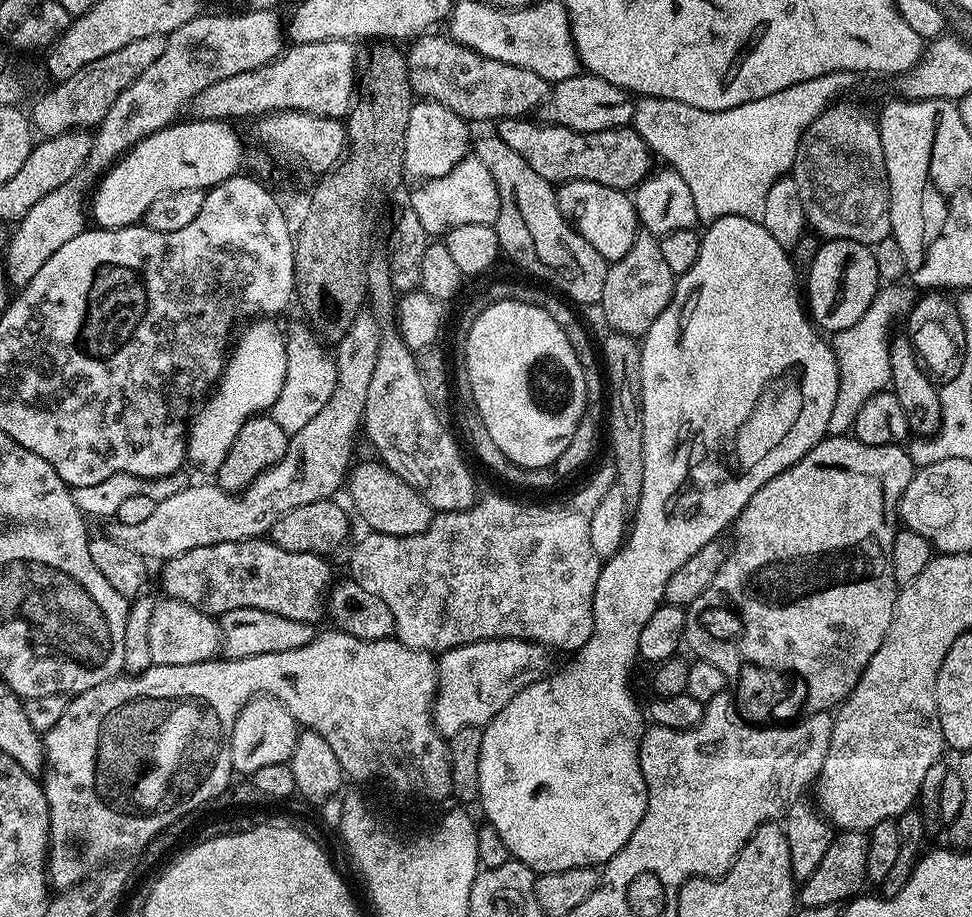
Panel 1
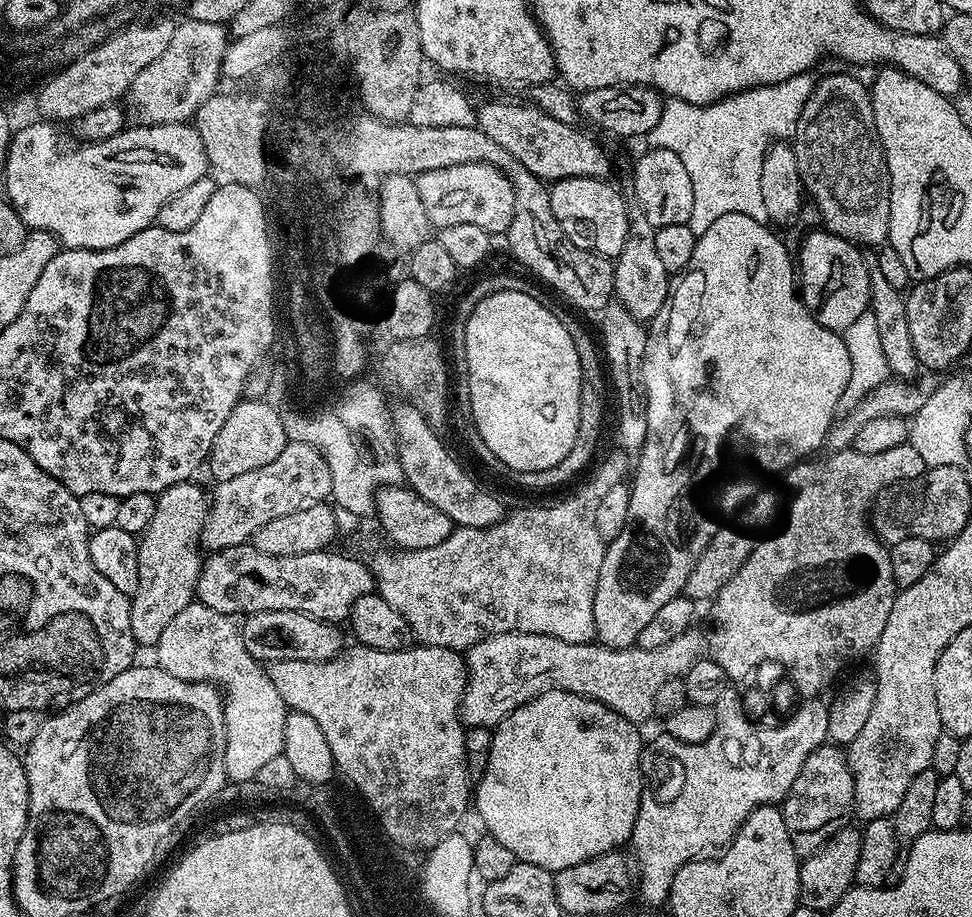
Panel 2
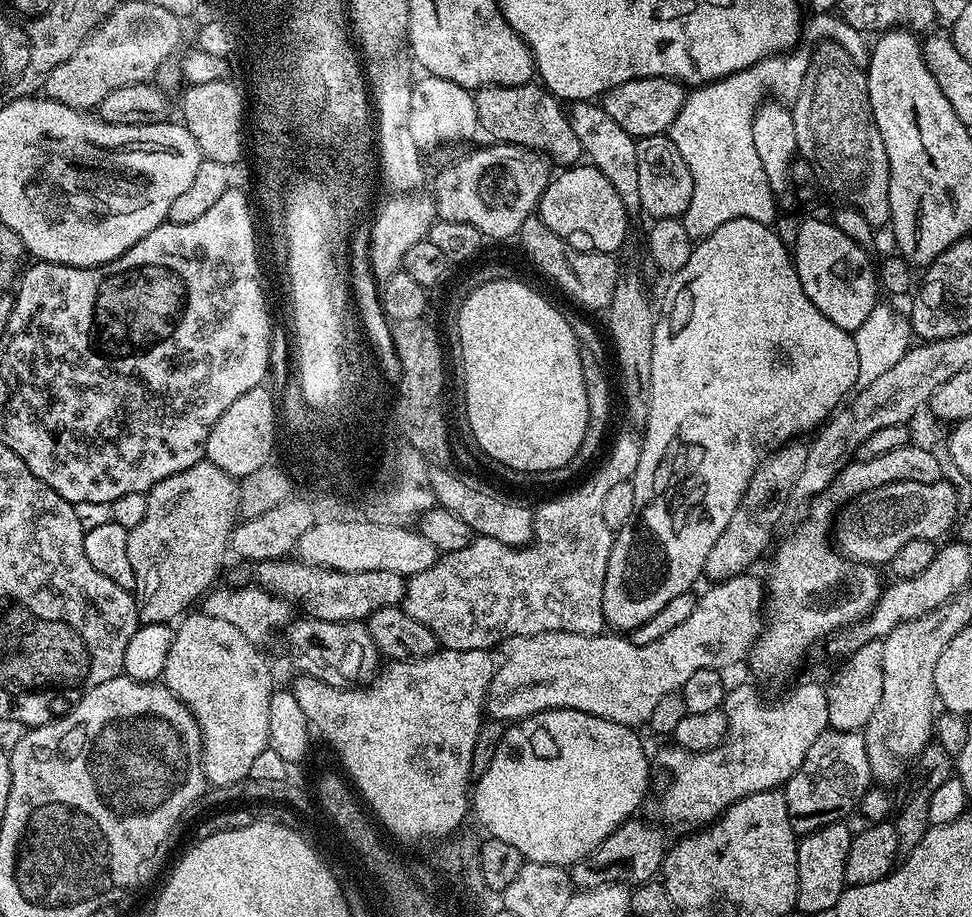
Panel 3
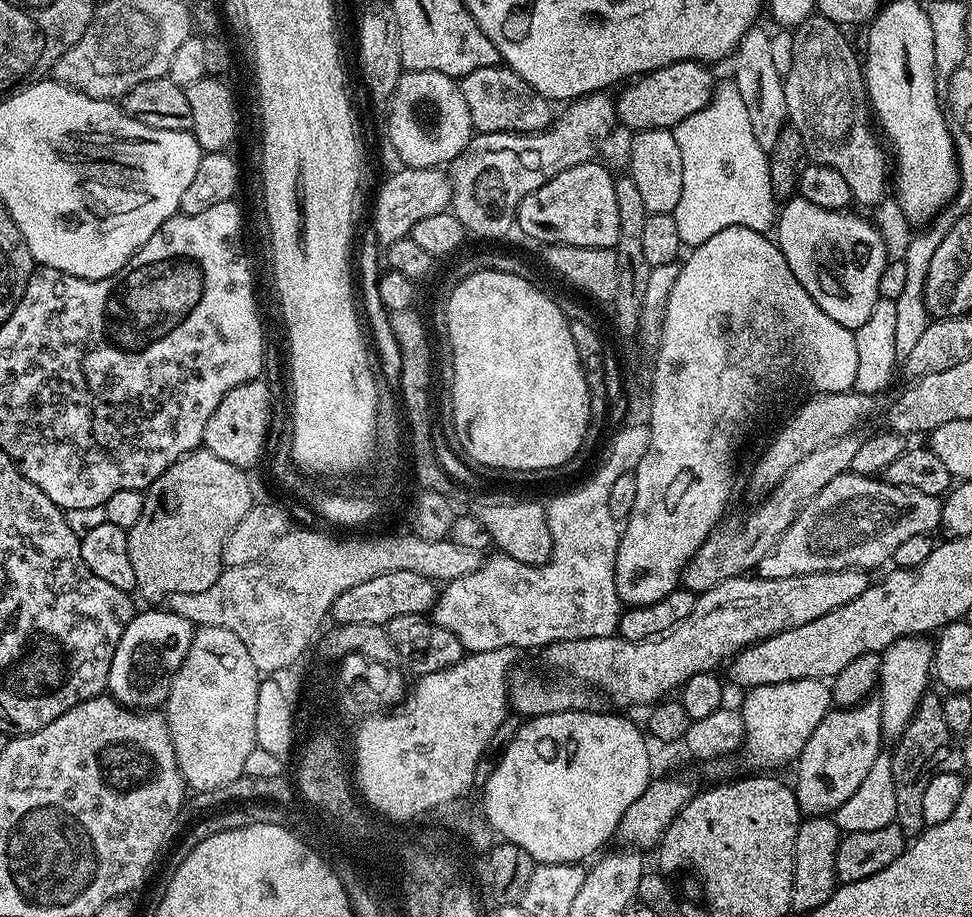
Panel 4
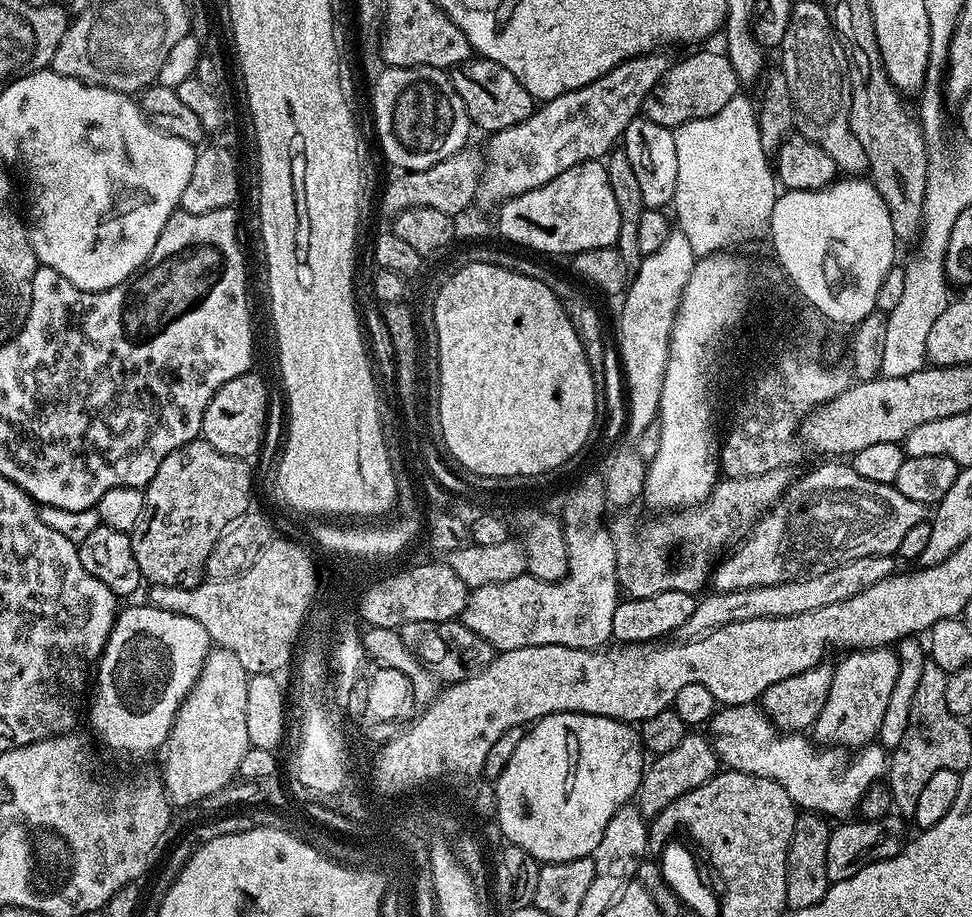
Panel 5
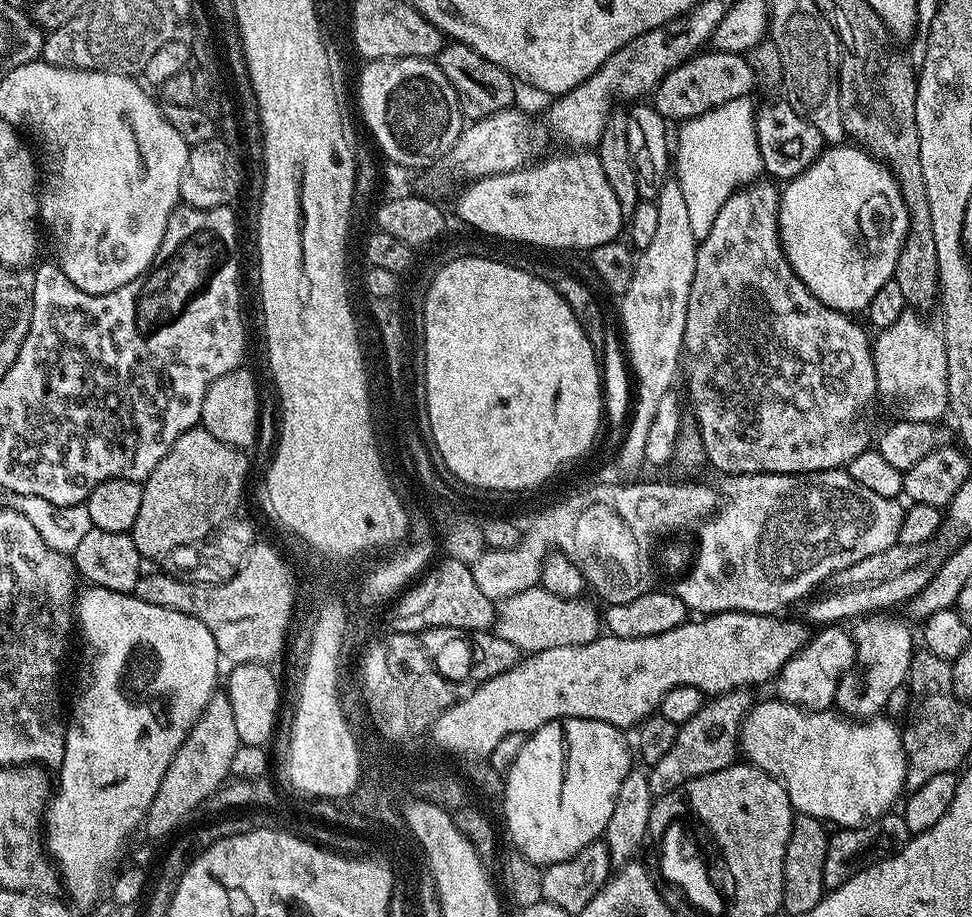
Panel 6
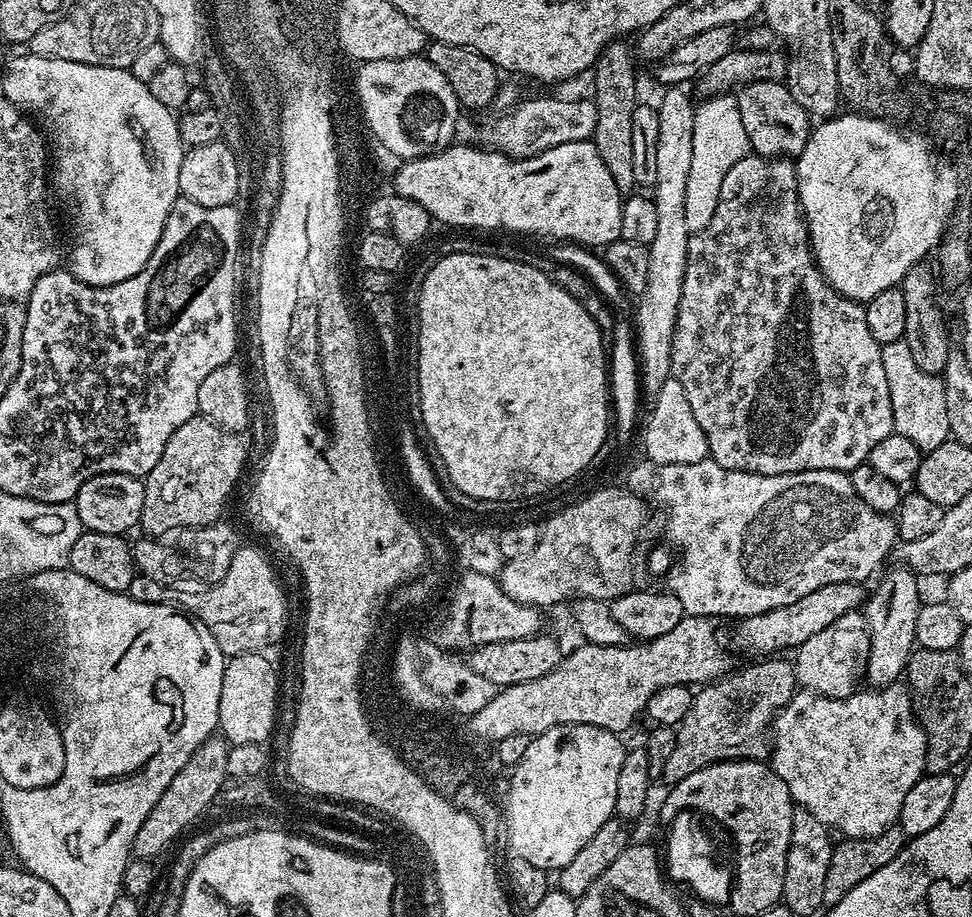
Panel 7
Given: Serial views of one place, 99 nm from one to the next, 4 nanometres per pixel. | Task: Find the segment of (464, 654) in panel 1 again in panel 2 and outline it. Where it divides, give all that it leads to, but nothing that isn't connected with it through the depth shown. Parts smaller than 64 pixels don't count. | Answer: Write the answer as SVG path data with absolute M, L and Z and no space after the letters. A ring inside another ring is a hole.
M696 626L689 628L686 634L678 634L678 638L674 638L674 642L666 642L666 646L658 646L655 650L642 650L635 646L630 648L605 648L604 645L599 642L571 644L570 642L562 642L562 638L543 636L542 634L526 634L525 632L507 632L506 634L494 634L490 638L482 638L482 642L471 644L466 650L468 685L464 687L464 697L460 703L460 718L468 728L495 729L496 725L502 722L502 718L506 718L514 710L518 710L518 706L530 702L538 694L546 694L546 690L566 690L570 694L578 694L579 696L590 698L591 700L601 700L606 706L610 706L612 710L618 714L622 714L631 724L637 726L643 725L643 720L653 719L654 694L658 694L658 689L662 687L662 682L681 679L686 674L686 670L690 670L690 666L694 666L694 662L698 662L705 655L706 636L703 631L700 633L698 628L699 627Z

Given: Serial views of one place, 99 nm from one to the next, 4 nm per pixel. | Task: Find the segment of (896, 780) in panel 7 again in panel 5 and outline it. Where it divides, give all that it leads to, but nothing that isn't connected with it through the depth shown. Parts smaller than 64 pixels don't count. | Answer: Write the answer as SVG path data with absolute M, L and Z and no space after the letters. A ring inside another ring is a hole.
M729 704L721 707L712 716L711 728L712 749L716 751L717 761L725 769L742 774L754 774L758 778L770 778L778 782L778 786L782 786L786 794L790 794L792 803L797 809L818 812L825 818L851 817L859 809L863 796L871 790L873 785L883 781L888 771L889 753L879 743L867 744L865 748L853 751L851 754L843 748L821 746L815 739L807 740L807 735L799 732L779 731L764 713L763 707L756 704Z

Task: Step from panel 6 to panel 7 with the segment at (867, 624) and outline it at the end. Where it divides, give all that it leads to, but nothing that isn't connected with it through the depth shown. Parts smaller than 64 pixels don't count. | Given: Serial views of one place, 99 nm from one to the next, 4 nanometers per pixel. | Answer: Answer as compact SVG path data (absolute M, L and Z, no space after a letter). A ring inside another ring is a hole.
M892 566L892 569L879 577L880 585L876 589L871 589L870 595L862 605L864 621L868 623L868 633L870 634L870 658L868 659L868 671L866 680L872 688L885 688L888 684L895 684L905 675L908 667L908 659L911 658L916 648L914 638L914 622L918 618L918 610L922 603L918 577L915 572L903 566Z

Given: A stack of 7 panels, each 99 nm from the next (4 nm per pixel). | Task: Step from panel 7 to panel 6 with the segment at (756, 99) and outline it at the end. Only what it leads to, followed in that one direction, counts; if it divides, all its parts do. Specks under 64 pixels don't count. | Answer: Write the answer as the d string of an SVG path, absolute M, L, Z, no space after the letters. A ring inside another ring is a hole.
M780 98L773 104L760 104L756 109L756 137L758 150L764 163L764 172L773 181L787 182L802 174L820 156L826 147L822 134L798 110L788 104L787 99Z

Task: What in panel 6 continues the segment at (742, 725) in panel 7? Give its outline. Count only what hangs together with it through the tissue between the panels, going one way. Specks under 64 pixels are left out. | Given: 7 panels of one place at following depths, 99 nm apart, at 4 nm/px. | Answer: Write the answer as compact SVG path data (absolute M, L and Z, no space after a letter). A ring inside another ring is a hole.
M736 688L733 692L721 692L719 696L713 696L704 703L702 710L698 710L698 714L690 718L690 722L677 727L674 746L670 746L668 753L659 762L647 769L653 797L670 794L670 790L678 790L678 786L682 786L688 780L698 778L702 774L714 774L714 770L722 770L737 763L740 752L740 725L743 724L745 716L753 706L752 694L746 688Z

